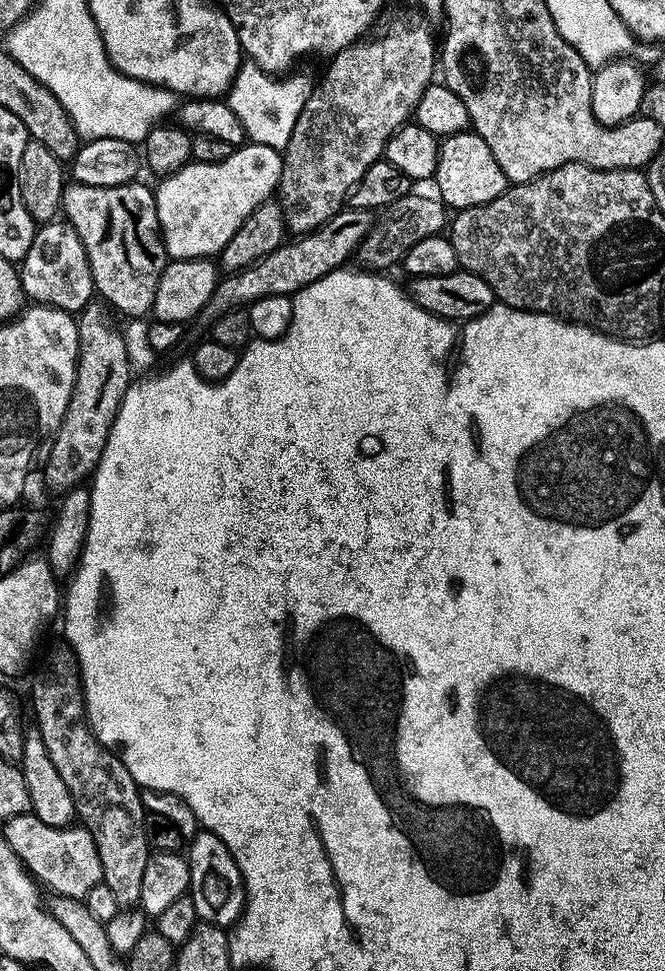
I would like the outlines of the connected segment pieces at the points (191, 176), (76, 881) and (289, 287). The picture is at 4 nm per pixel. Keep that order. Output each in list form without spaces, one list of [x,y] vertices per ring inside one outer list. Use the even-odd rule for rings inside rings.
[[[249,143],[235,149],[226,162],[221,164],[197,164],[195,162],[182,169],[176,176],[167,177],[161,188],[155,189],[156,209],[160,219],[160,231],[164,237],[164,246],[173,261],[203,260],[219,257],[225,246],[232,241],[234,234],[264,204],[273,199],[280,187],[284,173],[284,158],[265,144]]]
[[[29,814],[7,821],[3,825],[2,835],[16,857],[24,863],[28,875],[45,889],[48,887],[53,897],[84,902],[96,887],[104,884],[104,867],[96,839],[83,826],[55,828],[46,826],[36,815]]]
[[[342,210],[329,222],[314,232],[301,235],[296,241],[285,242],[270,258],[258,262],[244,272],[229,275],[213,295],[211,311],[217,314],[231,313],[237,306],[251,306],[267,296],[295,297],[297,292],[314,286],[327,276],[333,276],[345,267],[344,264],[359,248],[372,228],[373,213],[368,210],[348,212]]]

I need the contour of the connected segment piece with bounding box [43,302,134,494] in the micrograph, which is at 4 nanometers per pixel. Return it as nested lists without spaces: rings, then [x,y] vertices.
[[[93,302],[79,313],[80,369],[76,375],[76,389],[66,410],[60,433],[51,441],[43,461],[44,484],[50,491],[60,492],[59,494],[73,492],[74,489],[87,485],[95,476],[120,407],[128,397],[128,389],[134,384],[128,344],[124,341],[123,334],[108,321],[109,309],[99,303]]]

